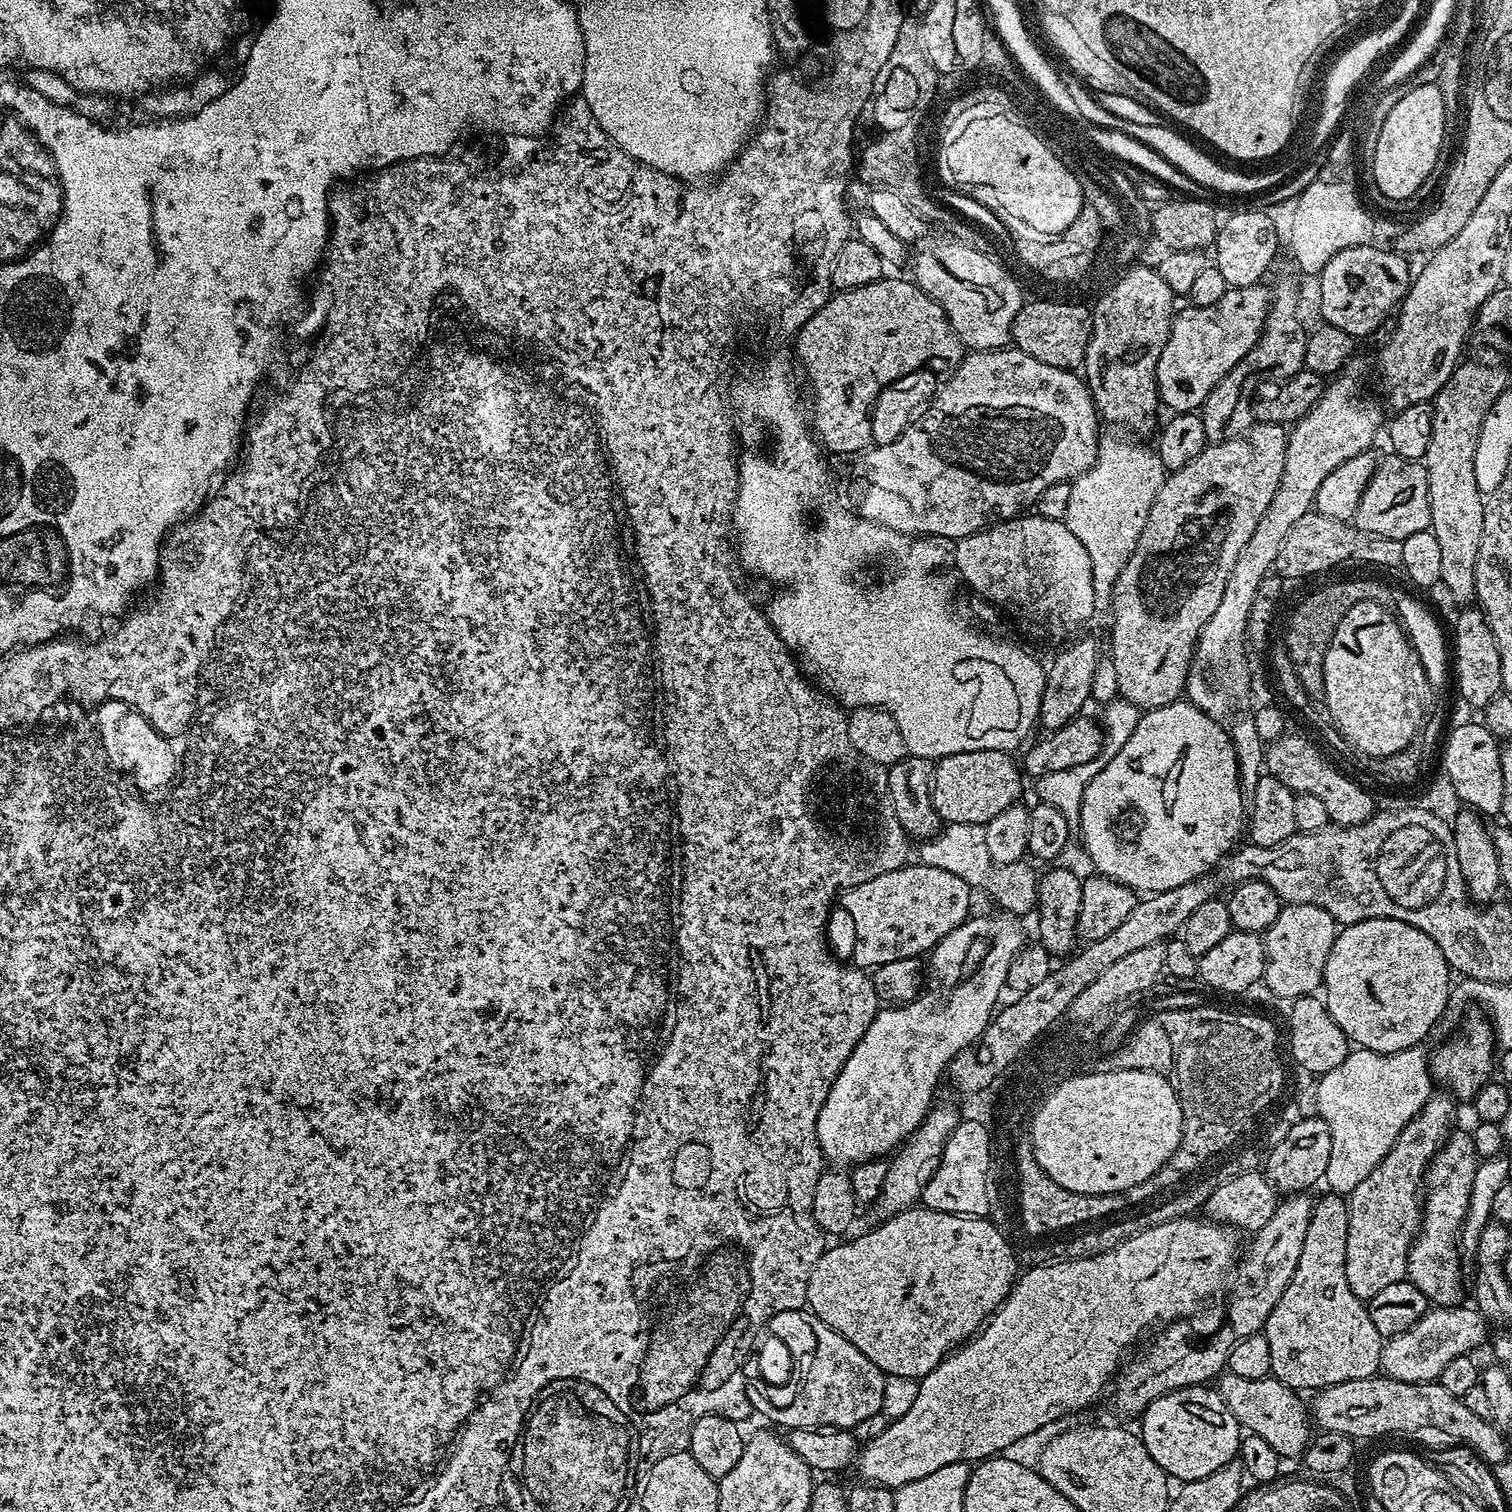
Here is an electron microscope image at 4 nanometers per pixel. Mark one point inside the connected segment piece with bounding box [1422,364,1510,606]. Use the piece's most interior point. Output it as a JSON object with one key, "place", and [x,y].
{"place":[1457,507]}

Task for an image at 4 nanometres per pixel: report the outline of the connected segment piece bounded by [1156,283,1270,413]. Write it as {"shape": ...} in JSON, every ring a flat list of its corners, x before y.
{"shape":[[1263,283,1255,284,1254,286,1246,286,1245,288,1229,288,1226,294,1222,294,1222,298,1218,298,1218,302,1214,302,1214,306,1206,306,1205,308,1194,308,1187,306,1180,310,1177,317,1174,318,1175,329,1170,330,1166,346,1162,346,1162,358,1158,358,1158,370,1156,371,1156,381,1158,382,1158,390,1163,407,1171,410,1173,413,1178,412,1194,412,1203,405,1204,399,1210,392,1214,390,1214,386,1218,386,1218,382,1222,378,1226,378,1226,374,1230,374,1230,370,1234,370,1234,366,1238,366,1238,362,1242,362,1242,358,1246,358,1249,350,1256,345,1258,338,1264,329,1264,323,1268,317,1268,305,1270,303,1269,289,1264,289]]}

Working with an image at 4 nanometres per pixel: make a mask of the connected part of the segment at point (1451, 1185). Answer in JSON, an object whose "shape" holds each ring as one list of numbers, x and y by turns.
{"shape":[[1453,1131,1429,1163,1426,1173,1420,1232,1408,1255,1407,1279,1422,1290,1428,1301,1441,1308,1455,1308,1463,1301,1460,1299,1464,1296,1464,1268,1460,1265,1462,1257,1458,1237,1466,1218,1477,1163,1471,1131]]}

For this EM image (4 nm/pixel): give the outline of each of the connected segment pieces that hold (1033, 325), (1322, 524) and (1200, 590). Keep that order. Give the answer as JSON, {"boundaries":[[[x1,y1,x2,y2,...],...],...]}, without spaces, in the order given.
{"boundaries":[[[1034,298,1029,304,1027,301,1014,318,1011,343,1020,351,1030,354,1030,358,1046,362,1046,366,1076,370,1084,363,1088,349,1087,336,1091,333,1090,314,1080,308,1056,307,1044,303,1041,298]],[[1313,510,1298,518,1294,530,1286,534,1286,542,1282,542,1282,550,1276,559,1275,571,1281,572,1288,580,1300,582,1305,572,1324,568,1324,565,1332,564,1332,561,1351,555,1365,557,1370,566,1381,564,1384,568,1395,569,1402,558,1402,546,1399,540,1371,536,1370,533,1356,527,1355,523,1338,518,1326,518,1326,514,1318,514]],[[1256,422,1240,436,1209,443,1208,447,1202,450,1202,454,1198,454,1198,458,1194,458,1194,462,1182,466,1182,470,1171,473,1165,479,1150,506,1146,526,1142,526,1142,534,1134,546,1122,574,1118,574,1118,582,1114,582,1110,611,1112,611,1112,636,1116,639,1112,644,1112,656,1116,659,1116,665,1113,666,1112,672,1116,675,1116,688,1120,691,1117,693,1127,693,1124,692,1127,688,1187,689,1188,667,1192,661,1192,651,1196,649,1196,639,1200,636,1202,626,1206,626,1206,622,1210,622,1210,614,1214,614,1214,610,1218,610,1218,602,1222,602,1222,594,1226,590,1226,582,1234,570,1234,562,1238,562,1238,554,1242,554,1242,546,1246,546,1246,542,1250,542,1250,534,1254,534,1254,526,1258,526,1262,514,1266,514,1266,506,1270,506,1270,502,1278,490,1282,478,1282,466,1286,462,1287,445,1288,432,1285,425]]]}

